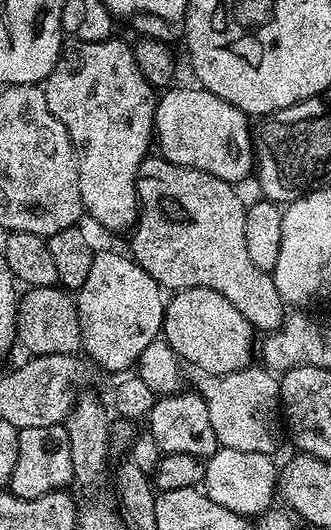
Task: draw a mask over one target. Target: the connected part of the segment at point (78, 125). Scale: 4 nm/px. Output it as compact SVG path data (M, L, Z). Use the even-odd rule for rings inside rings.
M115 40L68 44L42 91L49 111L67 129L72 142L83 141L77 164L86 216L107 229L130 230L137 220L135 176L153 145L157 93L141 75L134 48Z

